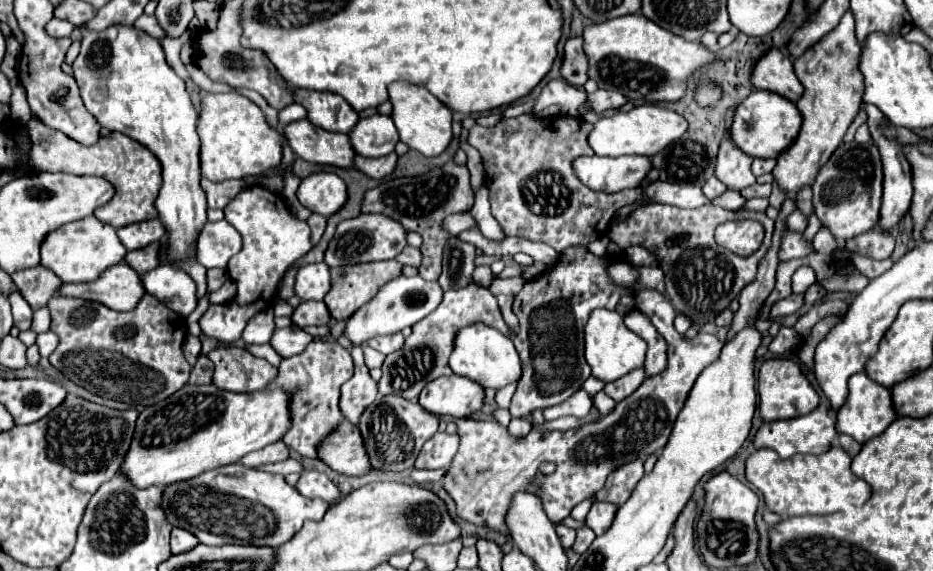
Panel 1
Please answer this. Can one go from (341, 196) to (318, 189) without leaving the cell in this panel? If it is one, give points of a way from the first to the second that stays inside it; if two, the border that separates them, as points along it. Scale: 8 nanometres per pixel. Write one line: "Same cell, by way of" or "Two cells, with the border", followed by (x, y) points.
Same cell, by way of (325, 193), (322, 187)

